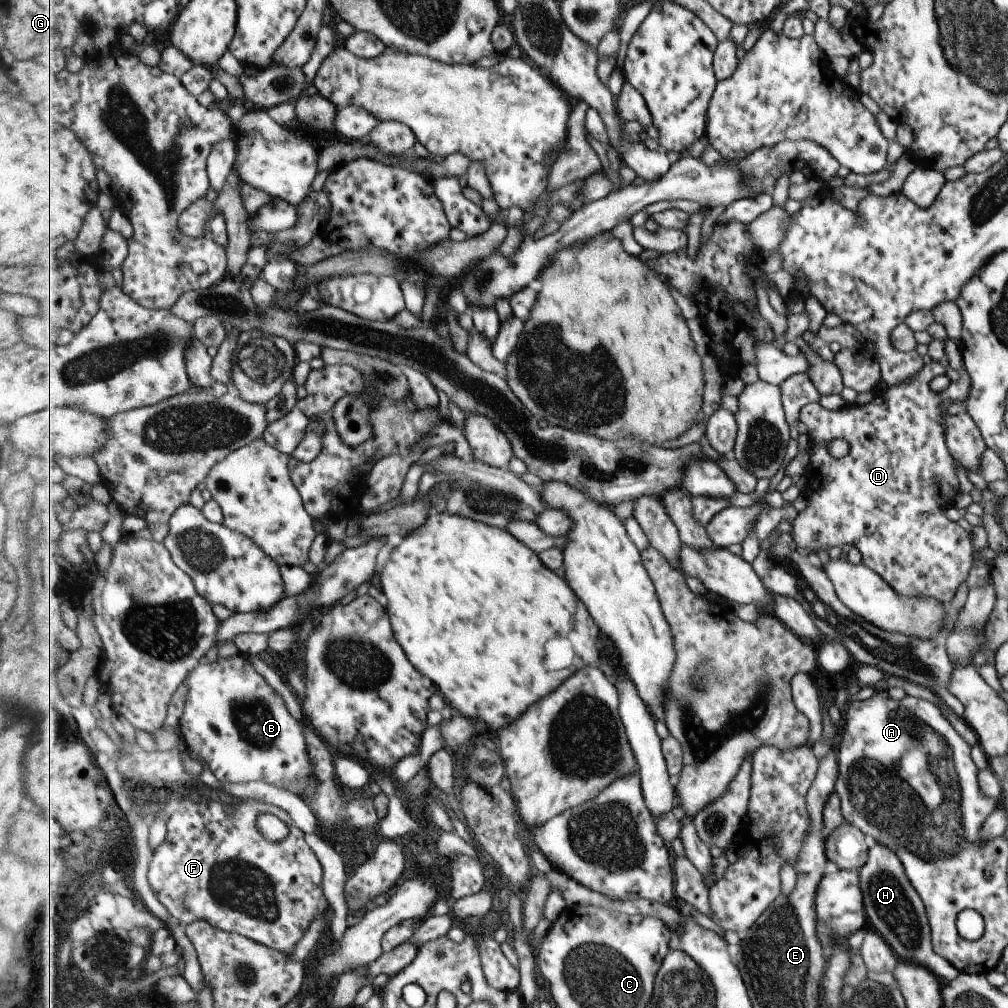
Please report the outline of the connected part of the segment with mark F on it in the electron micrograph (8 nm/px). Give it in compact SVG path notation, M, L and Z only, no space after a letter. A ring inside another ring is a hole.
M193 796L176 805L167 822L164 841L153 852L148 870L149 882L159 901L184 926L198 921L209 922L219 930L241 934L263 946L290 954L313 919L323 915L329 907L322 884L322 862L307 842L303 830L286 810L269 803L243 801L242 804L227 804L217 800L198 800ZM265 813L273 813L289 825L291 834L283 842L267 840L259 832L257 819Z

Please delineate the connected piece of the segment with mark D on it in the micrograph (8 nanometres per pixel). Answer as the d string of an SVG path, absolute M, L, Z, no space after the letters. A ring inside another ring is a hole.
M931 361L929 364L924 364L921 370L912 376L912 379L902 385L893 385L887 387L884 393L876 394L873 399L864 405L845 405L838 410L832 411L824 409L818 403L809 403L800 412L801 428L806 432L809 438L808 463L806 464L806 491L804 495L807 496L806 507L798 513L793 520L793 528L789 533L788 538L793 539L799 548L807 548L811 553L817 553L819 549L831 548L831 546L841 547L842 544L849 544L854 546L861 555L861 563L863 566L870 568L876 572L897 594L903 597L931 597L936 601L947 605L953 595L957 586L965 581L968 575L969 567L972 565L971 560L975 553L972 548L969 532L959 527L956 523L948 520L943 516L943 510L953 505L955 496L959 492L957 478L955 477L955 464L952 456L948 453L944 437L942 436L942 426L940 422L947 416L945 414L947 405L950 402L961 401L965 402L968 390L970 389L970 378L967 373L962 370L956 372L951 367L943 367L938 361ZM946 375L948 378L948 385L943 391L934 393L928 389L928 381L935 376ZM835 438L841 438L848 444L848 451L845 456L840 459L834 459L829 455L826 445Z

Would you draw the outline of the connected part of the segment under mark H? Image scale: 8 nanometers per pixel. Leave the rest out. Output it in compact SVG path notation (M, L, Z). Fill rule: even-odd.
M874 843L868 848L864 865L858 869L857 874L867 920L871 928L889 945L895 956L904 961L923 965L937 978L945 978L948 982L953 980L959 972L944 958L934 953L923 903L907 880L895 852L884 844Z

